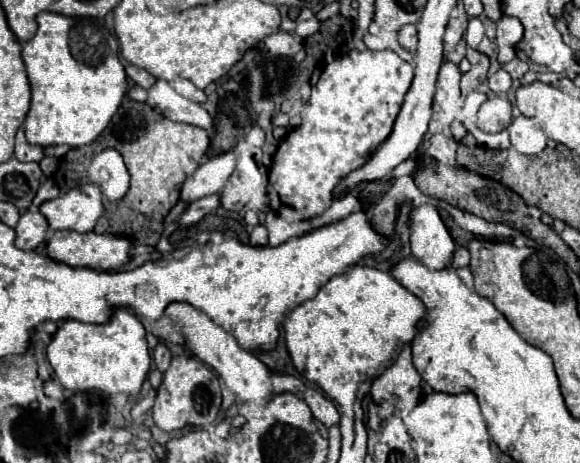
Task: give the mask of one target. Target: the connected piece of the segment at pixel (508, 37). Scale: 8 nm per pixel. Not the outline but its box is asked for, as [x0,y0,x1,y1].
[496,17,522,63]

